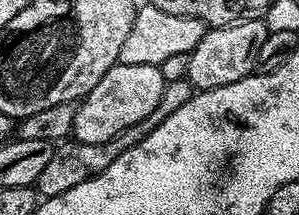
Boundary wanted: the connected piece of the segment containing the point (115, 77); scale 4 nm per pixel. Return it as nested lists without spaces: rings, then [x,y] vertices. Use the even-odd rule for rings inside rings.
[[[117,62],[102,74],[102,78],[98,78],[98,86],[90,89],[76,104],[72,136],[82,142],[110,142],[110,138],[154,114],[154,106],[162,102],[165,83],[158,64],[130,66]]]

